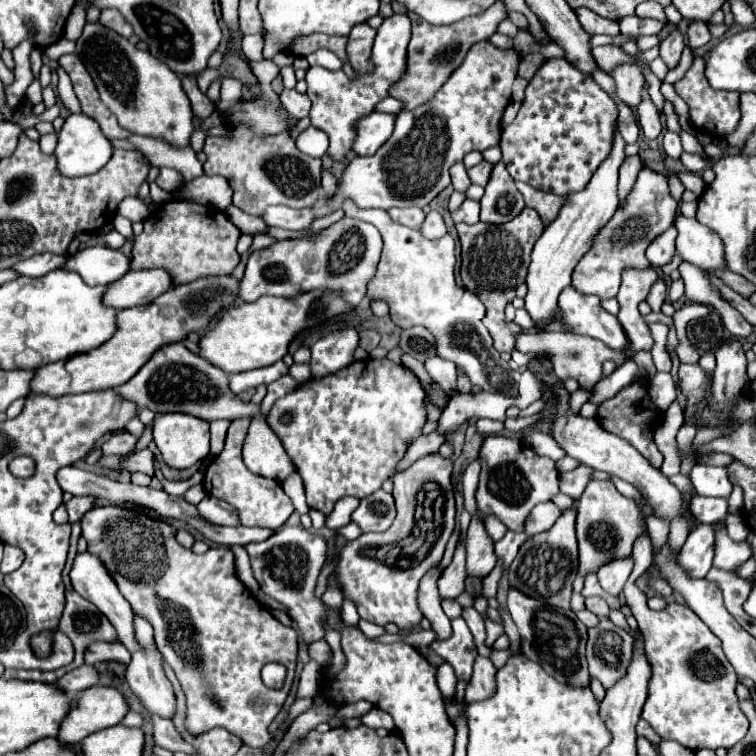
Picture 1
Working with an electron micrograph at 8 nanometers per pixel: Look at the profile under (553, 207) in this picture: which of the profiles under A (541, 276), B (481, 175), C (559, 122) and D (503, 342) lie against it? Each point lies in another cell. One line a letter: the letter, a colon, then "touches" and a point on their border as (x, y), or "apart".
A: touches (558, 212)
B: apart
C: touches (539, 189)
D: touches (538, 214)

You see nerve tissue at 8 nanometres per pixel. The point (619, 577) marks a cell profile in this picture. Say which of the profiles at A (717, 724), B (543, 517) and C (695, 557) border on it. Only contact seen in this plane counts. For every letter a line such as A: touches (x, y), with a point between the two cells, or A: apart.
A: touches (625, 586)
B: apart
C: apart

